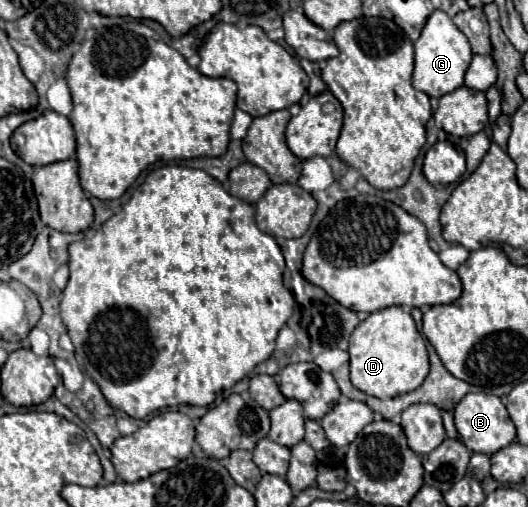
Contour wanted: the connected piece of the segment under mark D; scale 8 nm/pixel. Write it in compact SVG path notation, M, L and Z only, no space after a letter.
M387 307L361 321L349 339L351 383L373 397L389 399L417 389L429 373L427 349L413 317L401 307Z

